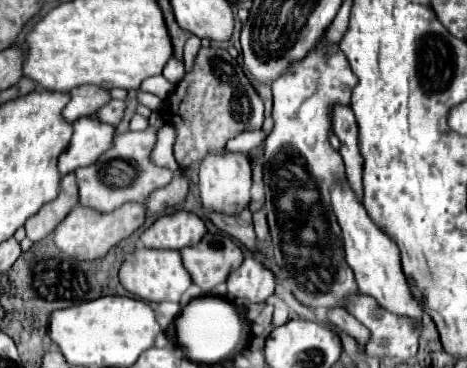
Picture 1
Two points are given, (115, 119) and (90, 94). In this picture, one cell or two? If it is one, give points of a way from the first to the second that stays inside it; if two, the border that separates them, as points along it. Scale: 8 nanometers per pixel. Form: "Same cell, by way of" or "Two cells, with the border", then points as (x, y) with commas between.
Two cells, with the border (96, 116), (96, 114), (99, 112), (99, 109), (102, 109), (105, 105), (107, 105), (107, 103), (109, 103), (109, 101), (112, 101), (112, 98)

